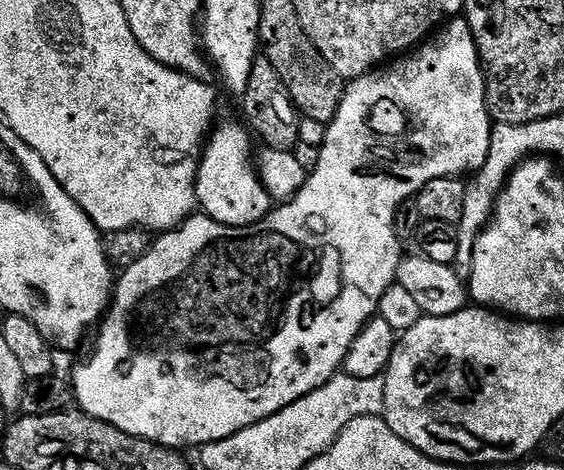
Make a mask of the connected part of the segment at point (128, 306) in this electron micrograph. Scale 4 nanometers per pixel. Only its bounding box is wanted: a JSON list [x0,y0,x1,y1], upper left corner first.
[71,17,491,448]

